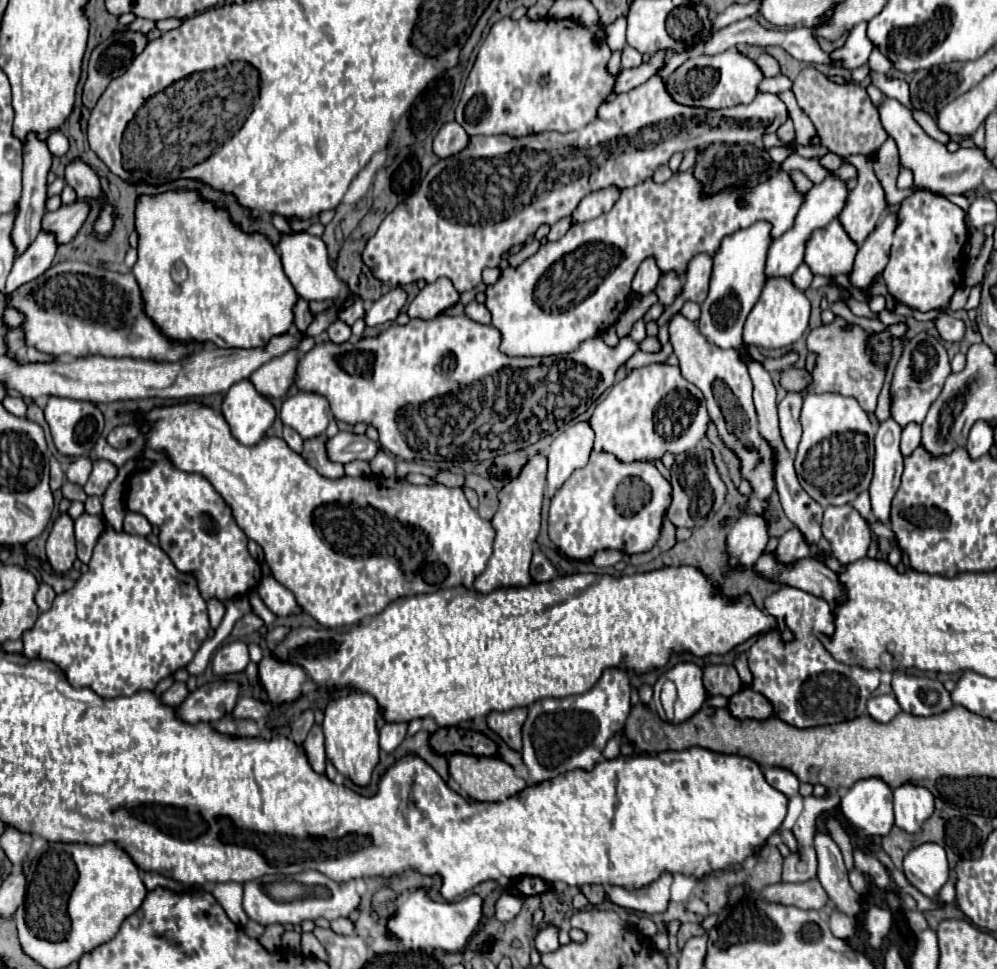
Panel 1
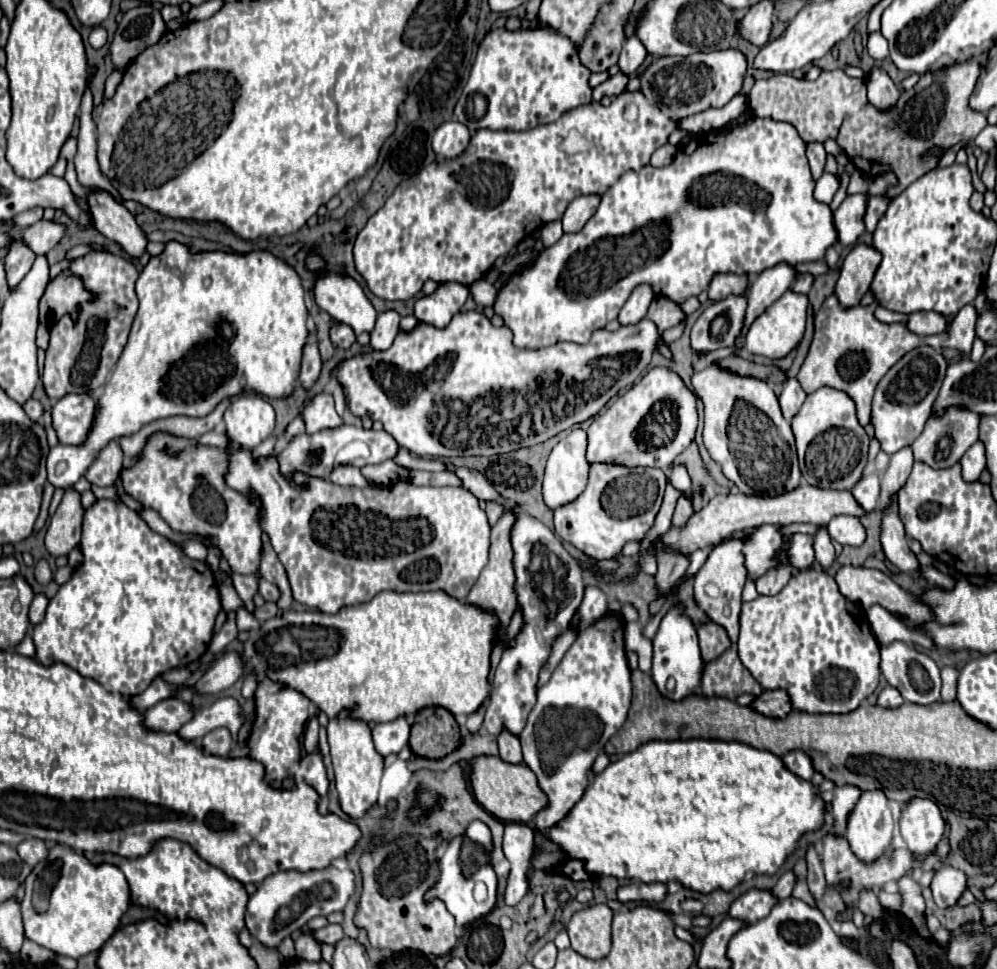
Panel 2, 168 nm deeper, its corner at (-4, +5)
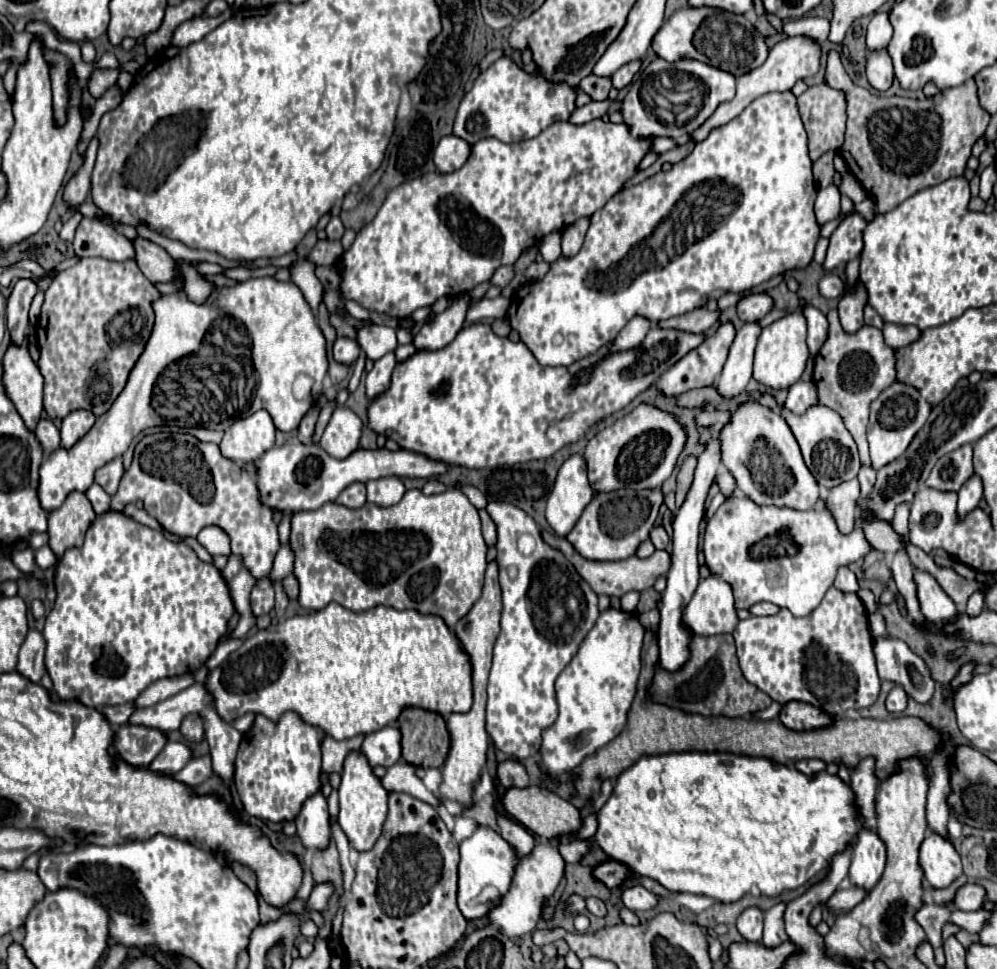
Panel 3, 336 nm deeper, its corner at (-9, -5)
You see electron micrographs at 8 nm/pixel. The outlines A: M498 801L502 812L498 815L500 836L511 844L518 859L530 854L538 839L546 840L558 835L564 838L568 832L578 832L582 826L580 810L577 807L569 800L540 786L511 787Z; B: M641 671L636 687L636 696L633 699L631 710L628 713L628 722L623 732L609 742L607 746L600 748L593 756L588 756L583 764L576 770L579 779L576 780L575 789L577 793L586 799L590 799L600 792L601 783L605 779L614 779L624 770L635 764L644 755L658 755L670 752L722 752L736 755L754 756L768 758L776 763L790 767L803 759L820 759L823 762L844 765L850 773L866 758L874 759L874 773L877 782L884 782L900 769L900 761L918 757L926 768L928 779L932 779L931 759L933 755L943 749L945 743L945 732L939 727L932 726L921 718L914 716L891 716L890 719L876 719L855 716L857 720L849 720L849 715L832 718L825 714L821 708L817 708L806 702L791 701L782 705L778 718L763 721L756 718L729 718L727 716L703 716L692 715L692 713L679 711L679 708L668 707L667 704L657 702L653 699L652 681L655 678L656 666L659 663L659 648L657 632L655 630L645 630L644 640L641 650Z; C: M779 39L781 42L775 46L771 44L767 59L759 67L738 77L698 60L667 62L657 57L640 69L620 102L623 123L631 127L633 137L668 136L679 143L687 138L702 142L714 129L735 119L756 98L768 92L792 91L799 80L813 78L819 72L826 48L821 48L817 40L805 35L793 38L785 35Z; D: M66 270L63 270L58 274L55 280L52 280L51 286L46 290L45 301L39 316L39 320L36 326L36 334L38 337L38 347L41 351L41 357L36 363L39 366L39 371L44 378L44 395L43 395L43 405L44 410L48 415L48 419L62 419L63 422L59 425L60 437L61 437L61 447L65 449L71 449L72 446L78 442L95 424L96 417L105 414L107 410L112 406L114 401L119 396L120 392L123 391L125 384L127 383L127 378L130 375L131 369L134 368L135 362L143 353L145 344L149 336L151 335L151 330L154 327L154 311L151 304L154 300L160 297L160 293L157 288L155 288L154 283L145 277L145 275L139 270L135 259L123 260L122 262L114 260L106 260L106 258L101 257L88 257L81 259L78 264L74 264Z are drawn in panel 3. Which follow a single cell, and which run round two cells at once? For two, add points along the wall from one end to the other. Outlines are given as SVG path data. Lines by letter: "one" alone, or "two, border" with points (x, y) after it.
A: two, border (502, 813), (521, 823), (538, 838)
B: two, border (778, 718), (789, 729), (796, 730), (823, 727), (833, 718)
C: two, border (737, 77), (732, 100), (721, 103), (689, 137)
D: two, border (95, 417), (89, 410), (79, 408), (74, 409), (62, 419)

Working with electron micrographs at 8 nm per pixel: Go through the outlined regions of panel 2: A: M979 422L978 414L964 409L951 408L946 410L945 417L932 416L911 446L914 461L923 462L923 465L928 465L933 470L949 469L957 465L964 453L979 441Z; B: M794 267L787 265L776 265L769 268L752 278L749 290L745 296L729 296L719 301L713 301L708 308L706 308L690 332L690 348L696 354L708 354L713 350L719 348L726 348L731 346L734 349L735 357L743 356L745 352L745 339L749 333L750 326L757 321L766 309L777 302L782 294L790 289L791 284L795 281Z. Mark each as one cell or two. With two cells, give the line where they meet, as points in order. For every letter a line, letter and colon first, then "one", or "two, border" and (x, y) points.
A: one
B: two, border (747, 295), (745, 312), (742, 315), (742, 324), (731, 345)

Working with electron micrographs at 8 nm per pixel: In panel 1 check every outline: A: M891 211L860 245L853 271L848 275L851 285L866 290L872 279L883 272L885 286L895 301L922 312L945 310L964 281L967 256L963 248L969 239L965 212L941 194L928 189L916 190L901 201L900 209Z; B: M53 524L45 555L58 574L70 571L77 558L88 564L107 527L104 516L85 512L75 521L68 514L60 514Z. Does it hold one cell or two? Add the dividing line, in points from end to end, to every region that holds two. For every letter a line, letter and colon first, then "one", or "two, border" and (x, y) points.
A: two, border (897, 210), (899, 223), (892, 237), (889, 259), (883, 271)
B: two, border (75, 521), (74, 541), (77, 557)

